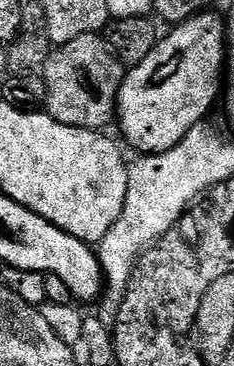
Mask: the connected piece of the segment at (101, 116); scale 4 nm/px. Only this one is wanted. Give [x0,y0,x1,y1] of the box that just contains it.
[43,32,126,130]

